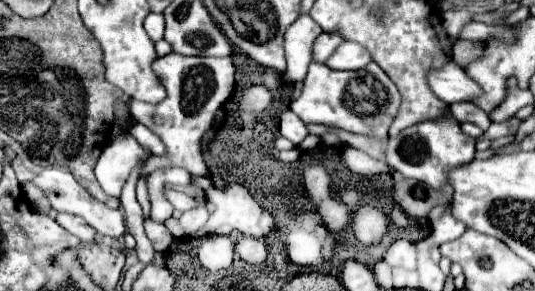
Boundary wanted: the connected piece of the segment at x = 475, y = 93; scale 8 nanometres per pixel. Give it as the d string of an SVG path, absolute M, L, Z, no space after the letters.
M455 62L445 64L441 70L431 70L427 82L429 88L447 104L471 102L481 96L481 88Z

